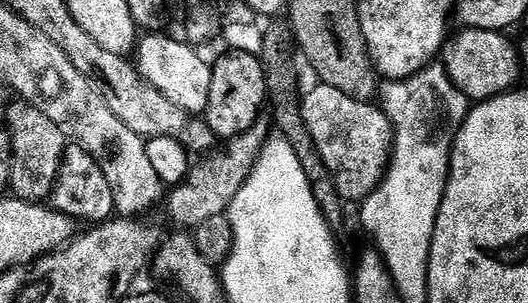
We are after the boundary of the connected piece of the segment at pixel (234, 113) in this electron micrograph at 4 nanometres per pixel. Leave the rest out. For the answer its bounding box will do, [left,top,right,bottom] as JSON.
[206,50,268,141]

